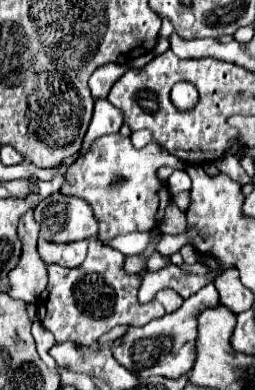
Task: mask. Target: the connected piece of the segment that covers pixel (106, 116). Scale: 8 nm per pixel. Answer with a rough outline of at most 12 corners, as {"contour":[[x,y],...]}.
{"contour":[[107,99],[95,101],[95,113],[81,155],[107,133],[117,133],[123,113]]}

